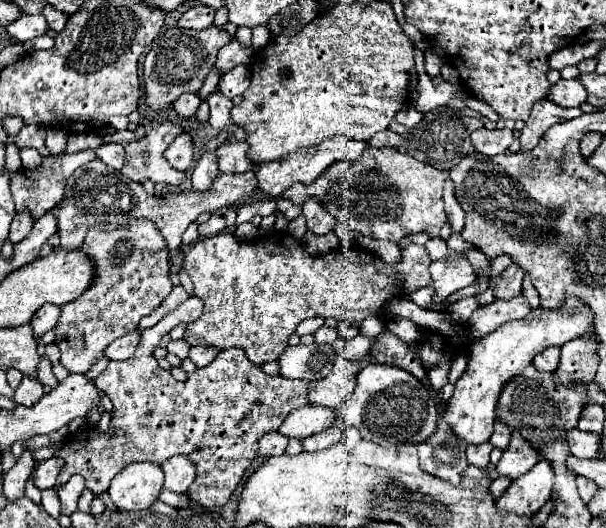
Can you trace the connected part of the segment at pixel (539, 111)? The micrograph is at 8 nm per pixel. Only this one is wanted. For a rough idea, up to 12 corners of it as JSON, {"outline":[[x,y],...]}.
{"outline":[[548,99],[534,103],[520,131],[520,151],[532,151],[546,129],[582,115]]}

